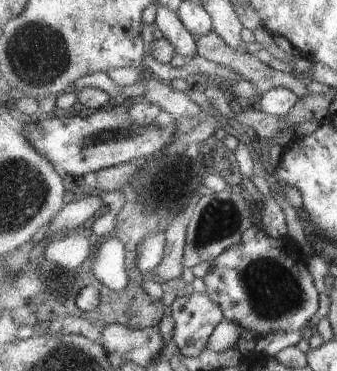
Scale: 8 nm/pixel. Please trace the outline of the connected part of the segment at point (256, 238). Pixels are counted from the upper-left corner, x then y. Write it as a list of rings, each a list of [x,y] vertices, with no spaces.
[[[261,223],[253,225],[244,233],[240,243],[234,243],[212,261],[204,282],[207,294],[222,307],[225,317],[258,337],[276,332],[302,331],[310,326],[312,317],[320,309],[316,281],[305,260],[295,252],[293,242],[288,237],[276,239],[268,235]]]

